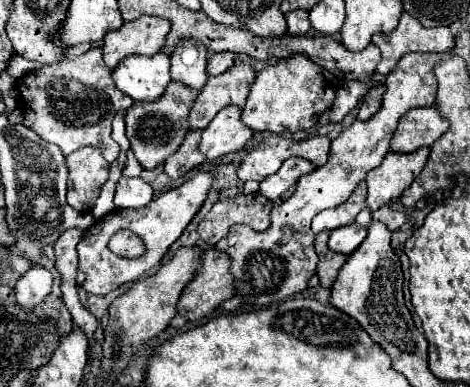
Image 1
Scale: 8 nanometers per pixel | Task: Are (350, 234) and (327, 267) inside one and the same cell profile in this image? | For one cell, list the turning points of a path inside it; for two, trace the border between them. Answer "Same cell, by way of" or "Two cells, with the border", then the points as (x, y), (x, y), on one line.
Two cells, with the border (330, 232), (328, 248), (331, 249), (332, 252), (340, 253), (342, 256), (347, 256)

